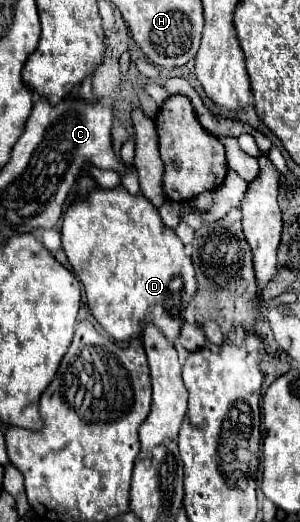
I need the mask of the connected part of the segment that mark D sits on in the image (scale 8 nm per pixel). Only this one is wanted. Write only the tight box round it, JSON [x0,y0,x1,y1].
[61,186,197,342]

